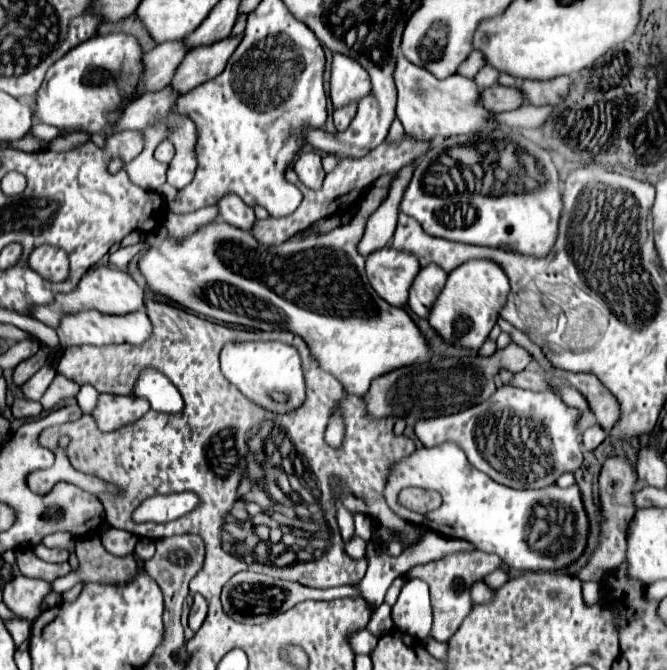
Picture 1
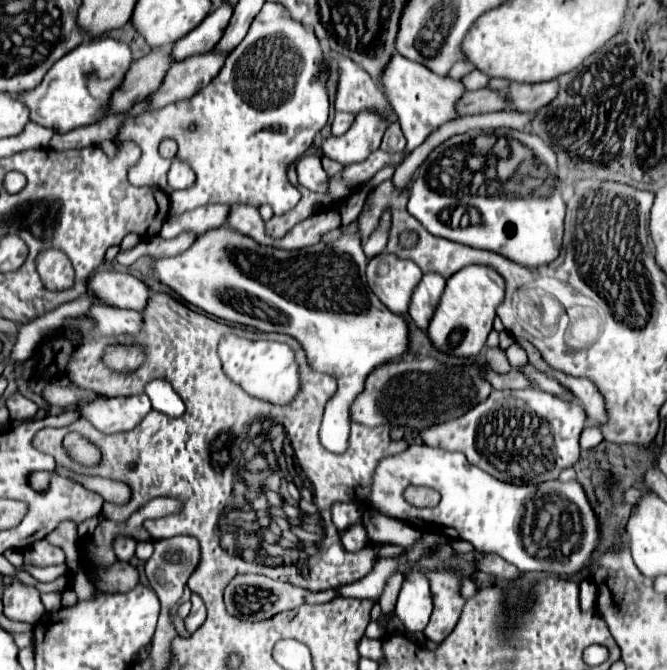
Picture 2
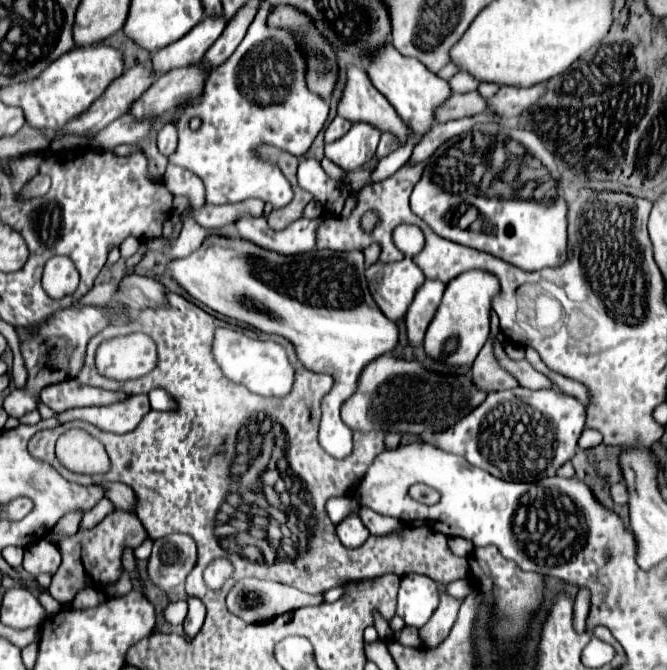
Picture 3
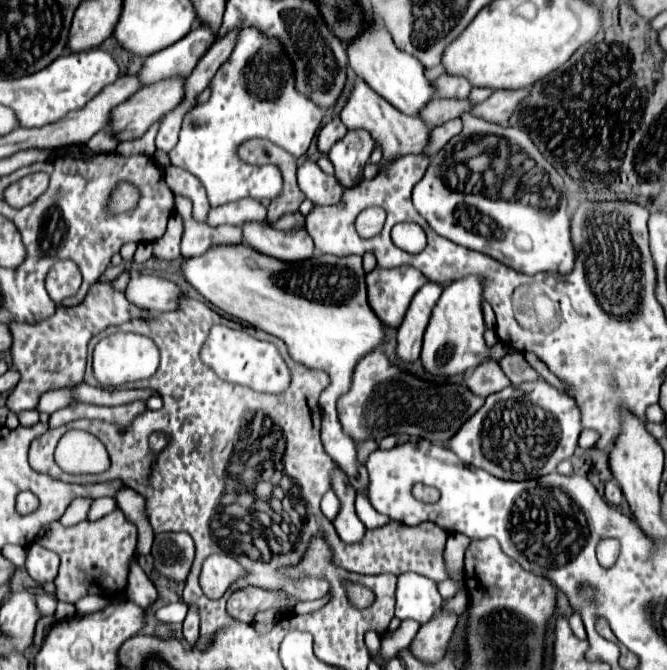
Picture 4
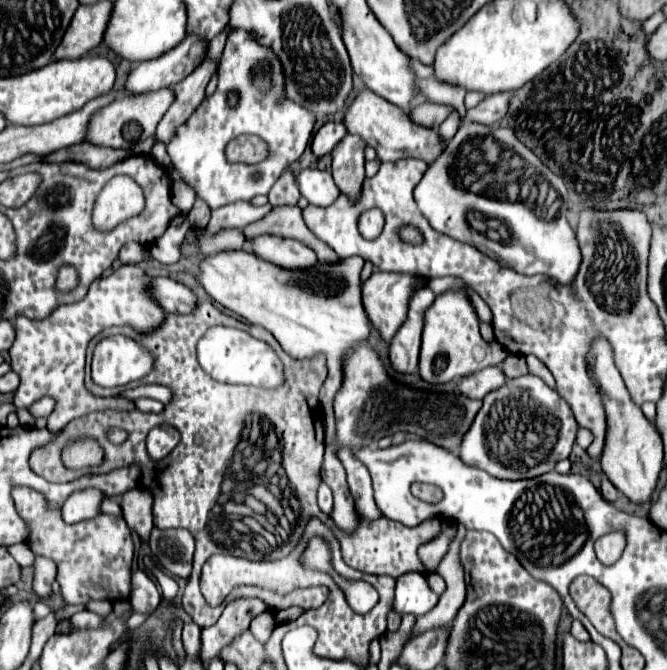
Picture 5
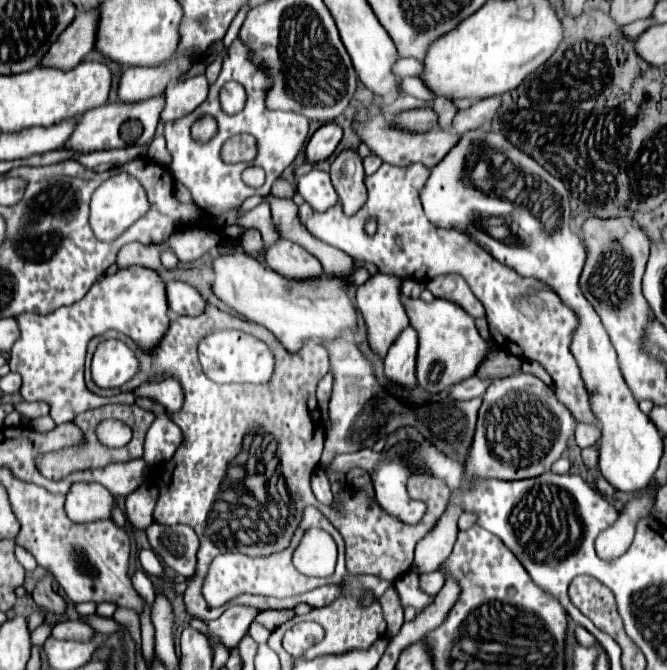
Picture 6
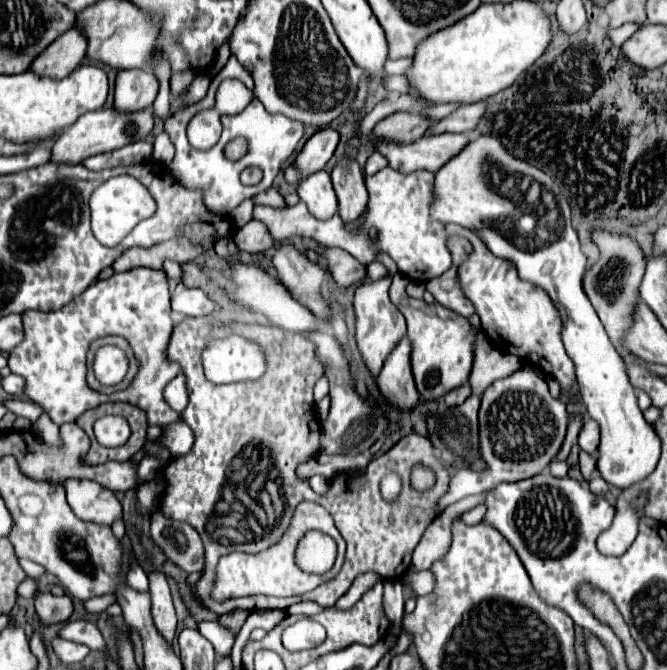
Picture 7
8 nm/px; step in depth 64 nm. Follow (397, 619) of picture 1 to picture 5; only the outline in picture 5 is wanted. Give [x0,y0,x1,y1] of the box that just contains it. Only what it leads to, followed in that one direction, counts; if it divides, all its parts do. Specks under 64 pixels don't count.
[394,572,438,616]

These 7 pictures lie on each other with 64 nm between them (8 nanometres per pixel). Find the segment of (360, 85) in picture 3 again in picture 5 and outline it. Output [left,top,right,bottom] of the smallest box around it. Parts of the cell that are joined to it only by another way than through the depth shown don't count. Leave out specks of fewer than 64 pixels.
[344,90,448,164]

